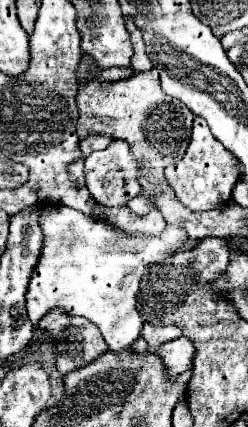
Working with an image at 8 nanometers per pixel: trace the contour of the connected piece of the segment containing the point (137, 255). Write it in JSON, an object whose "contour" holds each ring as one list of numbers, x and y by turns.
{"contour":[[64,205,42,211,40,229,44,233,42,255,26,293,28,317,34,327,38,327,38,321,50,309,62,307,72,315,90,319,102,331,112,353,128,349,142,331,142,319,136,309,136,293,146,265,162,263,168,255,178,251,188,235,180,227,168,225,160,237,130,237,100,219]]}

